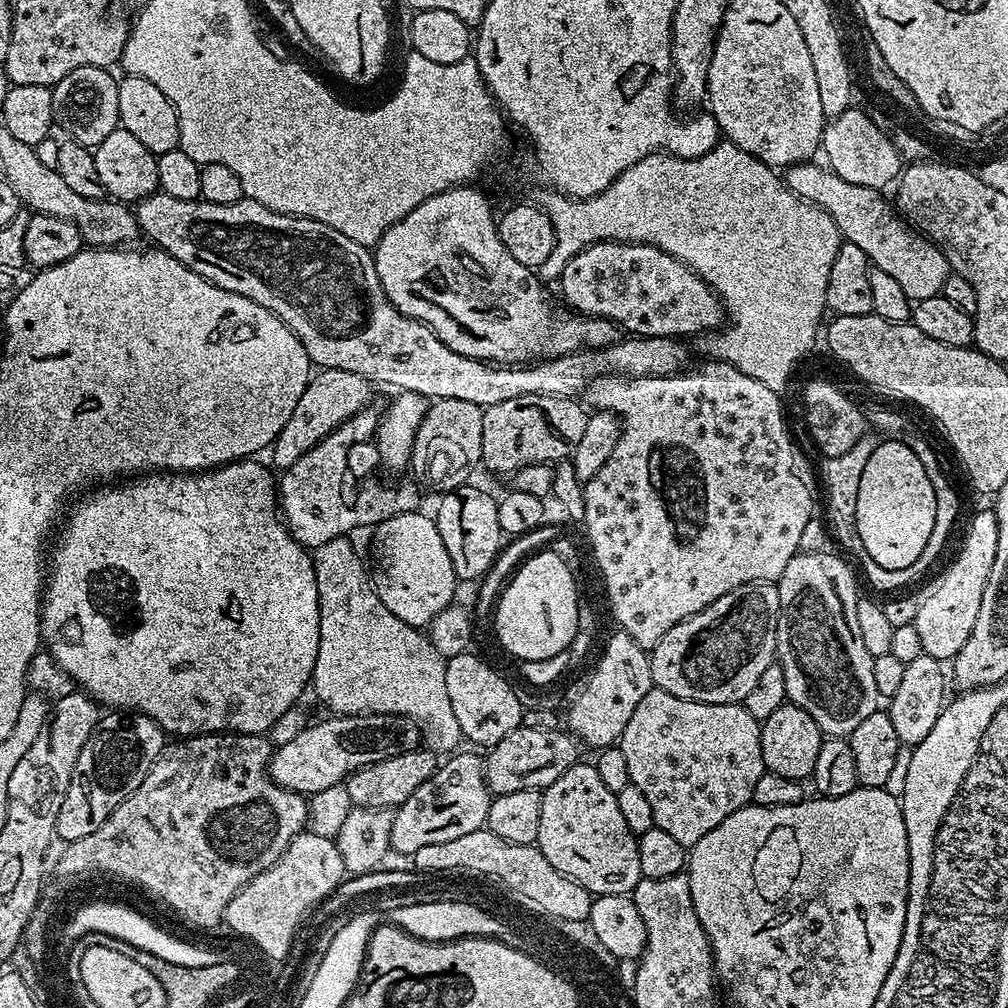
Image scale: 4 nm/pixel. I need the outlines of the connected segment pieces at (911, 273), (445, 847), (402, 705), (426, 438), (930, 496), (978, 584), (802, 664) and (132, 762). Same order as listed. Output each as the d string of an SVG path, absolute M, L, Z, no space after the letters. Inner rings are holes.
M816 163L793 164L787 169L782 179L789 190L800 199L828 212L830 218L834 218L841 237L847 243L861 248L875 267L886 270L886 274L890 274L890 278L902 286L909 300L915 302L940 295L950 274L948 260L943 252L927 236L914 234L881 189L846 182L823 163Z
M487 830L462 834L462 838L454 838L451 842L433 842L430 846L422 846L422 850L412 853L410 863L413 869L428 874L456 872L461 868L464 872L477 872L480 876L497 876L507 891L517 891L523 897L530 898L554 918L587 920L592 909L592 893L577 880L554 870L539 848L531 844L511 844Z
M339 536L310 552L320 603L320 641L311 691L316 691L317 698L329 708L327 711L337 716L403 714L422 725L423 735L432 739L431 747L437 753L451 753L462 737L458 718L454 718L450 707L450 694L446 694L445 657L421 629L412 628L402 622L402 618L394 618L394 614L382 606L382 598L378 598L373 581L369 573L368 576L364 573L364 564L350 541L348 536Z
M442 398L432 400L426 410L425 417L422 418L421 425L418 426L416 437L413 442L410 472L413 472L415 483L420 486L429 484L432 488L439 490L451 490L461 487L464 480L472 472L475 464L481 463L482 454L482 418L484 409L474 402L462 402L462 398Z
M888 440L885 446L873 447L866 468L862 472L858 485L856 522L862 546L870 553L870 558L878 566L886 566L886 570L902 570L910 567L922 554L926 542L930 539L935 520L934 489L930 486L930 478L926 476L925 466L914 454L911 445L900 443L900 440Z
M995 511L980 512L968 524L964 545L956 556L956 561L948 568L948 573L940 580L940 585L925 598L916 612L914 623L922 638L925 656L933 656L941 662L951 661L966 646L974 622L978 622L978 610L982 606L982 590L990 570L994 566L994 554L998 554L998 522Z
M831 550L799 551L794 558L790 558L790 562L786 562L786 570L782 570L776 584L780 603L776 660L782 666L782 674L786 674L787 703L797 704L806 710L806 714L818 722L821 733L828 738L847 738L865 718L877 712L882 704L880 691L874 682L873 656L862 643L862 633L850 623L849 609L848 612L844 609L847 604L848 607L855 606L862 596L856 593L856 580L848 569L849 561L843 555L840 556L835 556Z
M112 710L101 715L86 746L82 746L82 754L78 754L78 762L74 762L70 787L66 789L62 810L58 810L56 836L67 842L94 834L118 805L142 786L142 778L146 778L165 747L164 729L143 712Z

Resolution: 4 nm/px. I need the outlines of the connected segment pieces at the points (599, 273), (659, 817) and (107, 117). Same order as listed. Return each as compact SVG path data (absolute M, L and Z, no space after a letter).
M603 240L586 246L566 262L558 287L573 313L611 320L636 338L692 338L719 329L720 319L723 321L726 316L720 297L696 271L649 244Z
M655 686L638 702L638 710L630 714L626 730L618 741L622 754L626 757L626 767L630 769L632 784L646 794L650 810L654 810L655 827L666 830L677 842L688 850L714 826L718 826L730 814L739 808L746 808L752 803L754 785L766 771L762 758L762 738L760 737L761 721L746 710L743 703L707 704L674 698L666 690Z
M82 66L78 70L70 70L62 82L58 82L52 88L52 115L55 123L64 131L63 135L70 140L77 140L82 146L90 150L106 139L119 125L118 118L118 80L112 77L113 73L106 68L95 68L94 66Z

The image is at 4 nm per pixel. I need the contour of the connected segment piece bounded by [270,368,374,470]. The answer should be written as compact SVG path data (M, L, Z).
M333 368L319 369L309 379L306 390L302 390L302 398L298 398L298 406L294 406L294 414L282 426L276 435L276 441L270 445L273 469L283 470L294 466L306 450L310 450L322 438L326 438L339 424L345 424L352 416L365 411L369 407L368 399L374 391L373 385L362 374L350 374L350 370L334 370Z

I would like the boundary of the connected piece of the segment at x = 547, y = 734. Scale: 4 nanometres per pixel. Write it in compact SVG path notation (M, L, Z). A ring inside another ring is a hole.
M523 726L515 728L510 730L510 734L506 734L506 738L502 738L502 742L487 749L488 756L483 757L484 782L493 796L514 794L518 790L543 790L558 782L558 778L562 778L562 774L566 774L570 766L578 763L581 759L579 747L581 745L576 737L567 730L530 730Z

